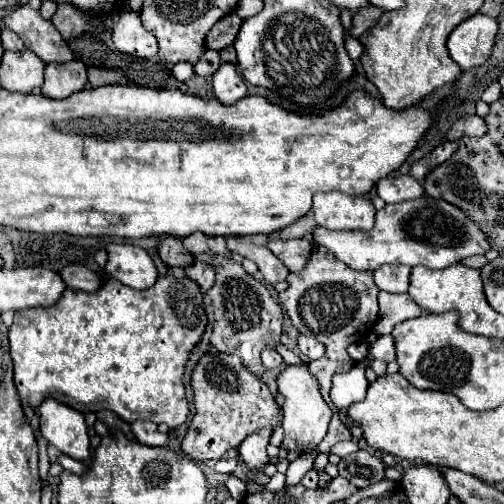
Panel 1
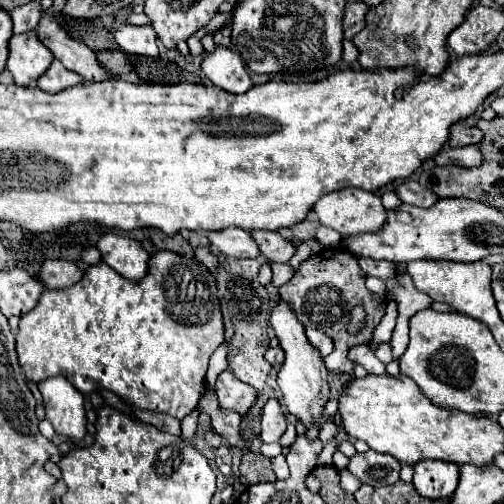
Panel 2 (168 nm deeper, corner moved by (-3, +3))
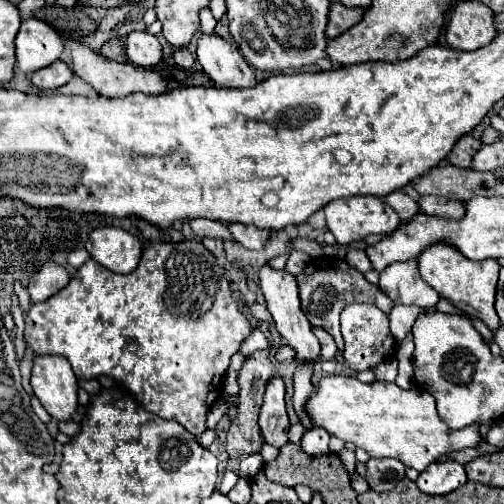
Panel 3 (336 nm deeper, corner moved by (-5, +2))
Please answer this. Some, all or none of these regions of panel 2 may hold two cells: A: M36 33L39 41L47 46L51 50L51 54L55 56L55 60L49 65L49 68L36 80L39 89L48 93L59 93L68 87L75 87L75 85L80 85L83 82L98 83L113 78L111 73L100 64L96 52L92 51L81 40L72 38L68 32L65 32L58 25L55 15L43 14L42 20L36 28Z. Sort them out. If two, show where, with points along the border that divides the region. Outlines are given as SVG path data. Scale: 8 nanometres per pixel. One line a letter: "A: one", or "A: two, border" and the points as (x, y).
A: two, border (55, 59), (58, 59), (72, 72), (76, 72), (84, 81)

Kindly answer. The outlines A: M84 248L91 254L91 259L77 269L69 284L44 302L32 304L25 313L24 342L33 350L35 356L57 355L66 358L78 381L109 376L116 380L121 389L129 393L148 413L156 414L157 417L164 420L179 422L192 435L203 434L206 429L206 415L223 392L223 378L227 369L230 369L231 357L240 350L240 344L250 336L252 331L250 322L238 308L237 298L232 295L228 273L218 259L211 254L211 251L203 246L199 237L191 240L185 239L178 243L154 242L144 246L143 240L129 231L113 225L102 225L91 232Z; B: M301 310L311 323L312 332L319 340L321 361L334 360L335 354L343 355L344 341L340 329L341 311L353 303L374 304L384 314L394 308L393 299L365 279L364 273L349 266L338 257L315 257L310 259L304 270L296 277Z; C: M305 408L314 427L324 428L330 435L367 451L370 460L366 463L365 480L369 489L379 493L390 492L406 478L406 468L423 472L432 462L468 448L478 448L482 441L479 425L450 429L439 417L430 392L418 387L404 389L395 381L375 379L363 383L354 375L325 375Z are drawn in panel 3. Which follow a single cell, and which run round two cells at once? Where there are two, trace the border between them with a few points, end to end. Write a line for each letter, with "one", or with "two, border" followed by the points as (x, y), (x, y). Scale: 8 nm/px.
A: two, border (144, 246), (138, 264), (132, 271), (127, 273), (112, 271), (98, 261), (91, 259)
B: two, border (312, 327), (322, 327), (334, 340), (337, 351)
C: two, border (370, 457), (395, 457), (406, 467)

